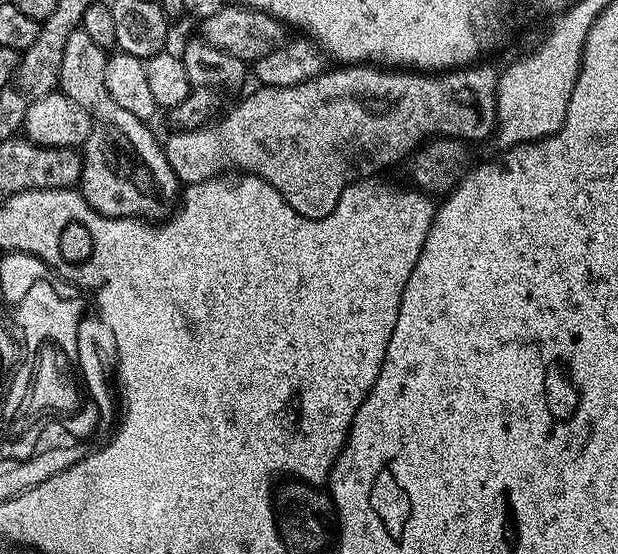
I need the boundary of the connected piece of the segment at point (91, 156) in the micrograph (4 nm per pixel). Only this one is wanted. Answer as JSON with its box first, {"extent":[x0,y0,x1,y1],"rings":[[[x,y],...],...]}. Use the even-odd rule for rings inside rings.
{"extent":[60,29,179,219],"rings":[[[80,29],[73,31],[63,48],[63,63],[60,80],[60,90],[71,97],[79,105],[89,110],[93,118],[93,133],[83,144],[83,166],[79,190],[101,215],[109,219],[135,219],[138,217],[157,217],[157,203],[167,204],[172,208],[179,199],[179,180],[177,174],[165,156],[165,148],[160,138],[153,136],[150,124],[144,119],[135,117],[135,113],[127,113],[123,105],[118,105],[107,91],[107,81],[104,80],[106,48],[95,45],[91,37]]]}

